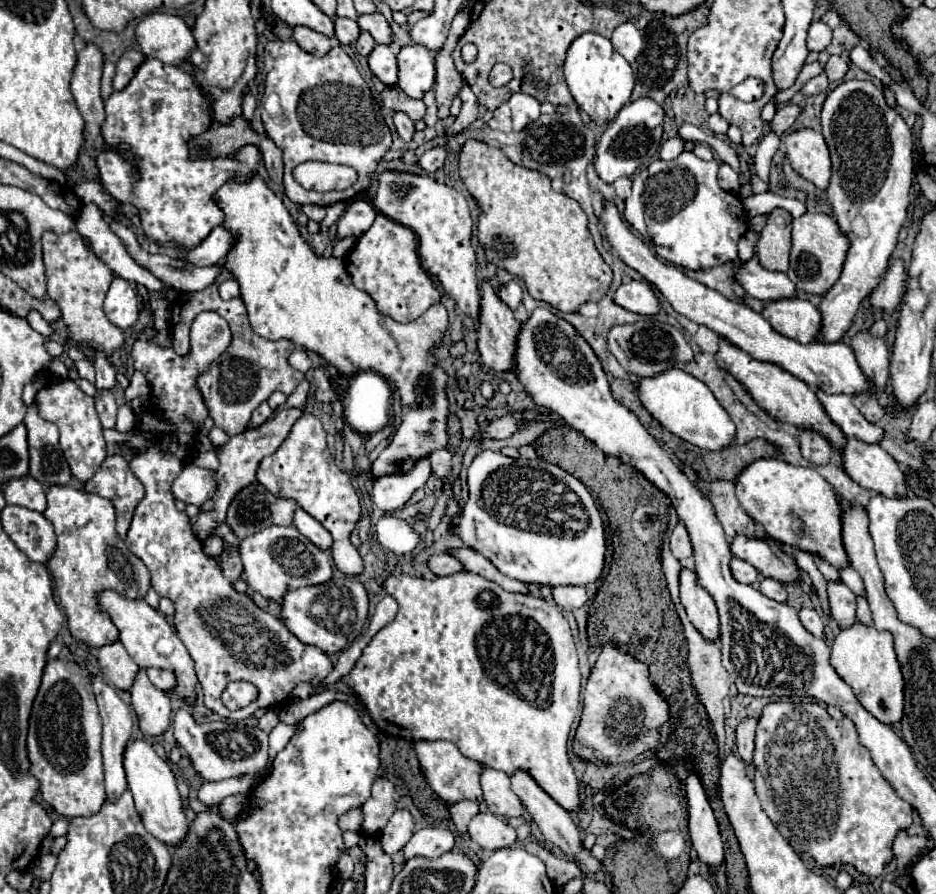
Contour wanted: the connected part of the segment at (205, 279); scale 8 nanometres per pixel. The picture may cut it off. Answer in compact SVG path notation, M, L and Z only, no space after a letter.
M105 217L111 225L111 229L123 239L123 243L127 245L131 257L145 269L149 269L157 279L161 279L163 283L173 285L175 291L181 293L193 293L193 291L203 291L205 287L213 285L217 273L221 267L213 265L213 267L195 267L189 265L181 259L173 259L167 255L149 255L147 251L143 251L133 235L131 229L119 225L115 219Z

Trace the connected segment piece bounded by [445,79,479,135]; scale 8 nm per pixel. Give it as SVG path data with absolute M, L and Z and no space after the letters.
M463 79L463 85L461 85L461 91L459 91L459 97L461 97L461 101L463 101L461 113L455 117L455 123L445 129L445 135L459 135L463 129L467 129L467 127L477 119L479 101L477 101L475 93L471 91L471 87L467 85L465 79Z

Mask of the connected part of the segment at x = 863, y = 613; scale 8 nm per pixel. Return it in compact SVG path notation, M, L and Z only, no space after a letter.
M857 597L857 617L859 621L863 621L865 625L873 625L871 621L871 611L869 611L869 605L867 605L867 599L865 597Z

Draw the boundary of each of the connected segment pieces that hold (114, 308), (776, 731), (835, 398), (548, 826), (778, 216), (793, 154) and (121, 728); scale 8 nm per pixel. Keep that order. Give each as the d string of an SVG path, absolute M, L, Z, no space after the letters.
M121 277L113 279L113 283L107 291L107 297L105 297L105 315L119 329L127 329L137 323L139 299L137 299L135 287L129 281L125 281Z
M777 701L763 707L755 737L755 775L761 779L757 795L779 833L795 851L809 853L819 865L853 865L867 877L877 877L893 859L893 841L899 831L913 823L913 807L903 801L873 763L869 751L859 743L851 719L833 719L819 703Z
M819 389L817 399L821 401L831 421L847 437L857 437L865 443L879 443L883 439L883 429L873 423L867 423L867 419L863 419L863 415L857 411L849 395L827 395L825 391Z
M517 771L517 773L511 777L511 789L513 789L513 793L521 799L523 807L529 811L531 819L533 819L533 821L537 823L537 827L541 829L543 837L545 837L547 841L551 841L553 845L557 845L567 857L571 857L571 859L579 865L579 869L581 869L585 875L595 875L595 873L599 873L599 871L603 869L603 863L601 863L597 857L593 857L593 853L591 853L589 849L583 847L583 841L581 841L581 835L579 835L579 827L573 823L571 813L569 813L567 809L563 809L557 801L553 801L553 799L531 779L531 775L527 775L525 771Z
M773 209L767 217L767 225L757 241L759 263L769 271L785 273L789 269L791 249L791 213L785 209Z
M801 129L785 137L785 147L791 167L817 189L825 191L831 181L831 159L823 135Z
M91 675L91 687L99 705L99 713L103 719L103 767L105 767L105 791L107 799L115 801L123 795L127 789L127 779L123 771L123 747L131 739L131 709L125 705L125 701L117 695L117 691L103 681L99 675Z

